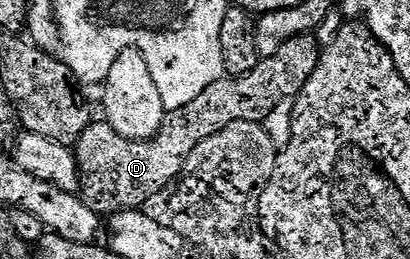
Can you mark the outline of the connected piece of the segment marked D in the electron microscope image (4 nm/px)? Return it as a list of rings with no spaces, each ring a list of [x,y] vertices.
[[[307,35],[290,39],[276,55],[261,58],[248,75],[227,75],[212,83],[212,87],[208,87],[204,95],[196,95],[188,107],[169,110],[160,131],[148,141],[124,139],[124,135],[117,133],[105,120],[95,120],[73,146],[74,156],[78,158],[78,187],[83,203],[99,215],[115,215],[146,207],[150,200],[153,202],[162,195],[157,193],[164,192],[174,180],[174,184],[179,180],[188,155],[192,155],[204,139],[224,131],[224,127],[232,123],[265,122],[265,117],[272,116],[285,101],[293,102],[318,66],[320,45],[318,49],[316,38]]]

